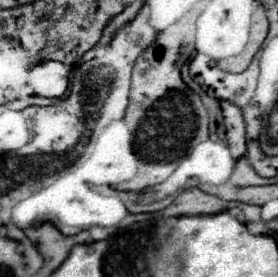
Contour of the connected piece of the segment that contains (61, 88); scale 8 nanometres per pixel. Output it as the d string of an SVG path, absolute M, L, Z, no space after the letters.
M41 62L25 70L27 86L33 90L35 96L45 98L59 98L67 90L69 80L69 66L61 62Z

